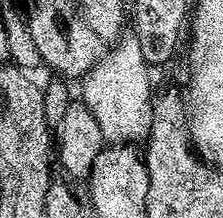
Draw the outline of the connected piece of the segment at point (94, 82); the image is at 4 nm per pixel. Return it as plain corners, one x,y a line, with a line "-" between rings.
122,35
116,45
108,49
80,78
80,100
91,111
91,115
95,115
106,142
141,143
148,138
155,100
155,88
149,73
151,66
143,59
139,39

